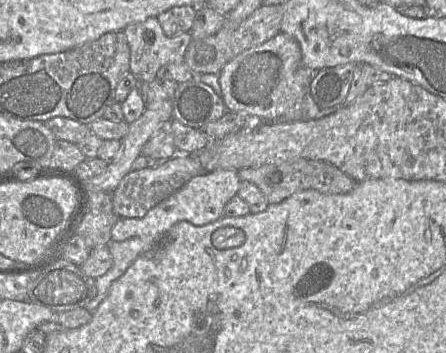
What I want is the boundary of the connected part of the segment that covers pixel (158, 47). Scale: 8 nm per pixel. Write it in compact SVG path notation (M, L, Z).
M150 17L143 22L129 24L123 31L130 48L130 71L137 77L139 84L152 82L161 67L170 63L183 62L185 52L192 42L189 32L168 37L157 17Z

